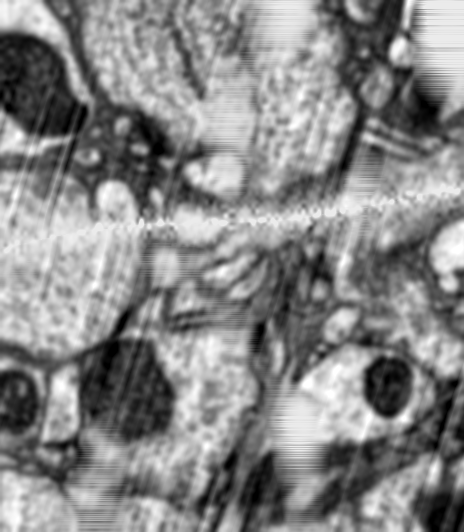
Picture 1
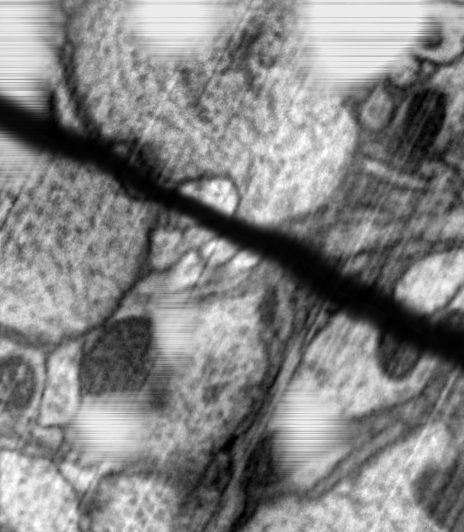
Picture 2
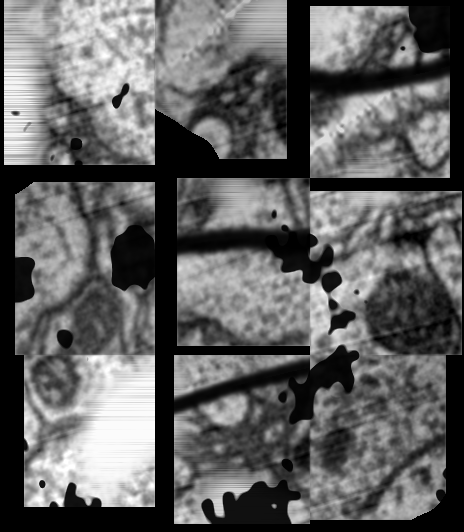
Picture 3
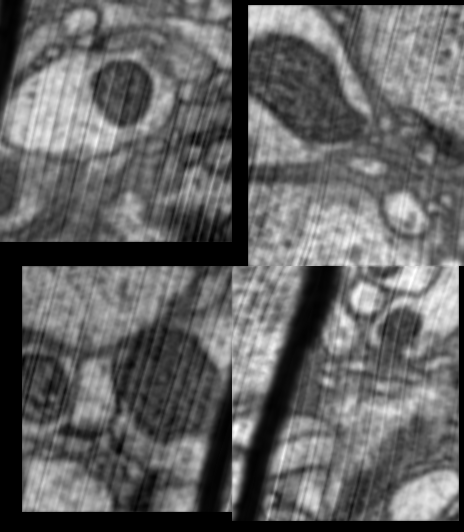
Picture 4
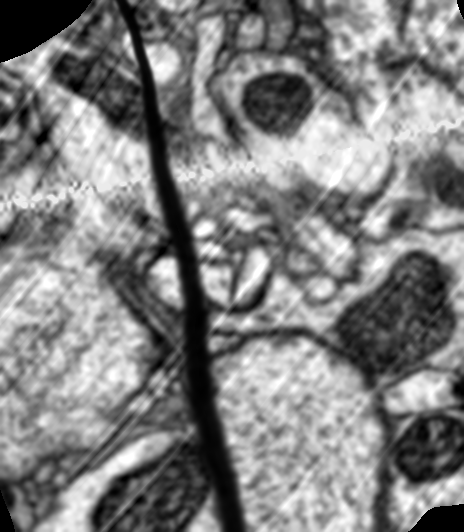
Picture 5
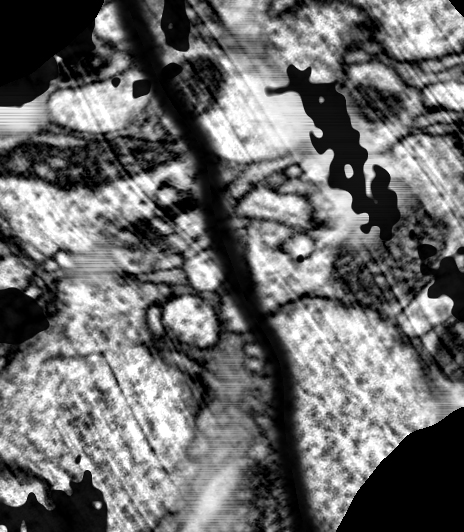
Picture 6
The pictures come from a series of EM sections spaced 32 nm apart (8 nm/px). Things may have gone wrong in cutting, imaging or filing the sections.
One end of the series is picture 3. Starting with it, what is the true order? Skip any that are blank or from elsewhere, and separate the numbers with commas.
3, 2, 1, 4, 6, 5

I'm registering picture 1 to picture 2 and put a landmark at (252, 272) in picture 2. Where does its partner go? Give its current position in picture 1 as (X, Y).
(243, 307)

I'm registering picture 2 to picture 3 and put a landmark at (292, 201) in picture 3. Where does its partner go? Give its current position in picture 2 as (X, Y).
(291, 375)

